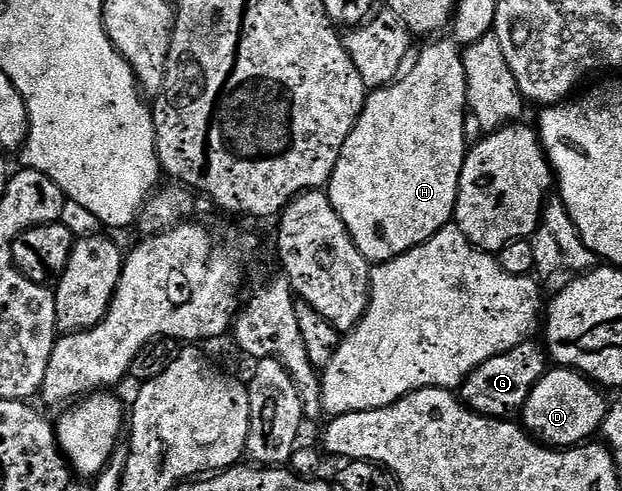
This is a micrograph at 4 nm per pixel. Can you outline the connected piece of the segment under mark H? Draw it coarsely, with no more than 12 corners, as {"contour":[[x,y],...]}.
{"contour":[[460,47],[367,103],[325,187],[361,256],[452,221],[469,149]]}

